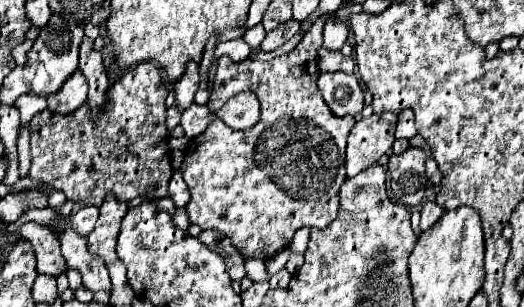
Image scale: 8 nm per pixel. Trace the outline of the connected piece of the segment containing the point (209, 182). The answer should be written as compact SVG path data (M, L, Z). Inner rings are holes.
M320 19L308 29L302 41L290 53L270 61L244 59L234 63L230 57L220 57L216 61L216 75L208 101L214 121L210 121L204 133L188 143L184 153L180 169L190 189L190 201L186 203L190 223L198 225L200 229L220 229L230 237L232 245L242 253L244 259L274 257L288 247L292 235L300 227L308 225L324 229L338 213L338 189L346 179L346 137L354 127L354 117L334 117L334 113L330 113L326 107L322 93L318 93L316 79L320 75L318 51L322 47L322 25L324 21ZM234 89L250 89L260 101L260 121L248 131L234 131L216 117L218 107L222 107L234 95Z

